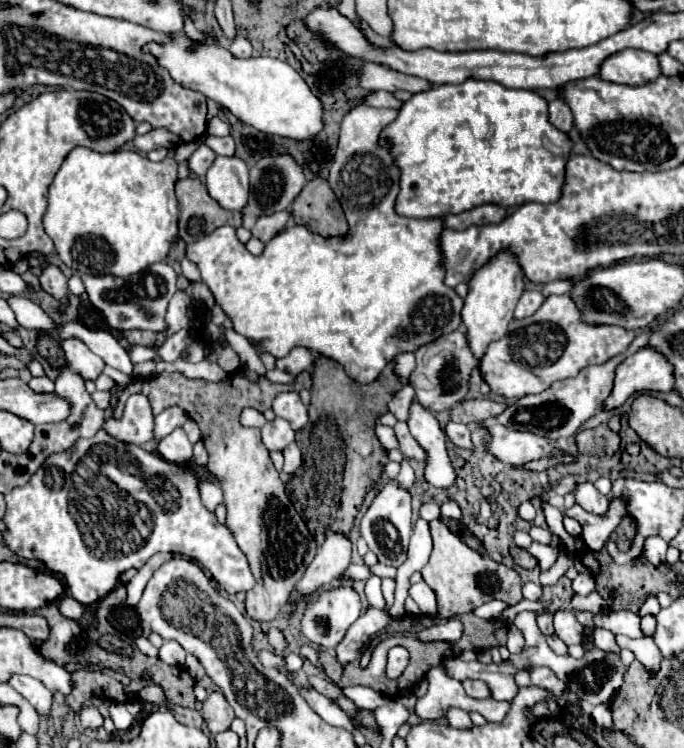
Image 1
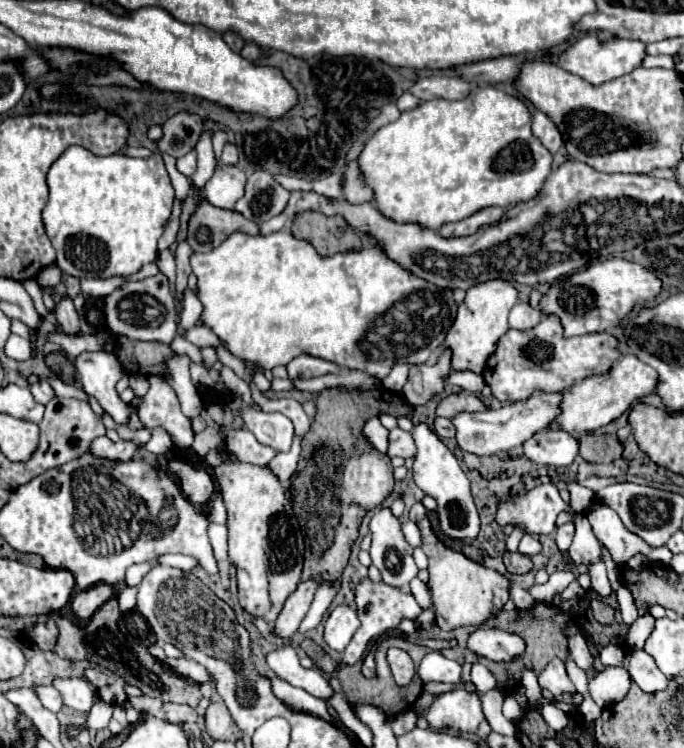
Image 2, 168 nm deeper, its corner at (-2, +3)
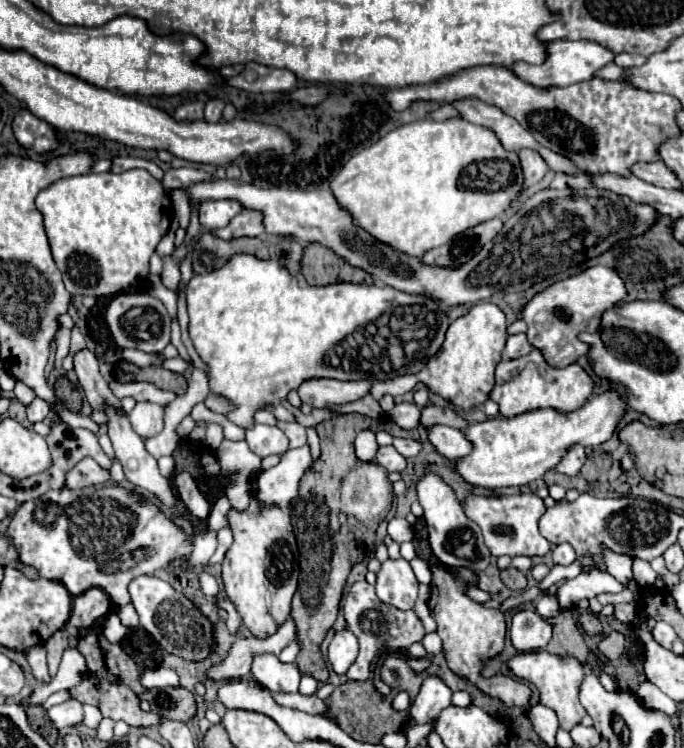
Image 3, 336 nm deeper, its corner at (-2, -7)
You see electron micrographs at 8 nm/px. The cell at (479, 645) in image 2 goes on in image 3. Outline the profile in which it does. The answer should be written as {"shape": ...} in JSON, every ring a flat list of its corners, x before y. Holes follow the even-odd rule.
{"shape":[[529,651,529,653,517,653,515,657,511,657,507,661,507,667,513,671,513,675,533,683,539,689,541,703,551,707,557,713,559,727,569,731,573,725,581,723,585,709,581,707,577,693,579,693,579,683,585,673,585,665,577,663,577,659,571,659,571,657,565,659,559,655,551,655,547,651]]}

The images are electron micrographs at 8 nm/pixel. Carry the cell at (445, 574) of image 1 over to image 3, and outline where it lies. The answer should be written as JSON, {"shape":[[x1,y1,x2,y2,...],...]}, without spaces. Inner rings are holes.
{"shape":[[431,565,429,569,433,573,431,579,431,615,437,621,437,633,443,639,443,651,445,659,451,671,455,671,461,677,467,677,469,681,477,683,481,679,481,669,483,669,483,657,493,657,495,653,503,651,505,643,505,617,499,609,489,609,479,601,473,601,465,589,459,585,457,577,449,573,447,569,439,565]]}

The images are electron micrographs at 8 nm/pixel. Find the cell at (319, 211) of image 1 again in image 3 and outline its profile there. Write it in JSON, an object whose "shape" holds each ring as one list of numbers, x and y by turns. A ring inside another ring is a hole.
{"shape":[[309,243,305,247,305,257,301,259,301,273,307,283,335,283,335,281,353,281,353,283,371,283,371,275,359,267,353,267,335,251,321,243]]}

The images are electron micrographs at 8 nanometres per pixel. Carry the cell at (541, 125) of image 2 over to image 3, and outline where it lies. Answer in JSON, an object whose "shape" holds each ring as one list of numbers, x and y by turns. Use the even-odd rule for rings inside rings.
{"shape":[[521,149,519,155,521,155,521,167,525,171,525,187,535,185,537,181,541,181,547,175,549,165,539,155,539,151,535,151,535,149]]}

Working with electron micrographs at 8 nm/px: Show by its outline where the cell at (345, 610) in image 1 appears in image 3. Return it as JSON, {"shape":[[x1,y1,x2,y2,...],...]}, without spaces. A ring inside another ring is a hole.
{"shape":[[349,629,337,631,329,643,329,661,333,665,333,671,345,673,353,659,357,657,357,651,359,651,357,637]]}

